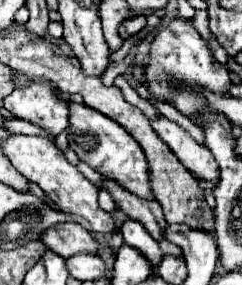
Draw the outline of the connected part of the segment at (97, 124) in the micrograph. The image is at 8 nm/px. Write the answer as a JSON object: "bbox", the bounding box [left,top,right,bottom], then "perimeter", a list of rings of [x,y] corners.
{"bbox":[68,101,154,199],"perimeter":[[[68,101],[68,109],[70,109],[68,143],[70,143],[70,149],[76,151],[80,161],[94,167],[94,171],[98,171],[100,175],[106,175],[106,179],[114,179],[116,183],[122,183],[126,191],[132,191],[138,197],[152,199],[154,193],[150,189],[148,163],[146,163],[146,157],[142,155],[140,145],[134,141],[134,137],[126,133],[124,127],[120,127],[116,121],[86,107],[84,103],[78,105]]]}

